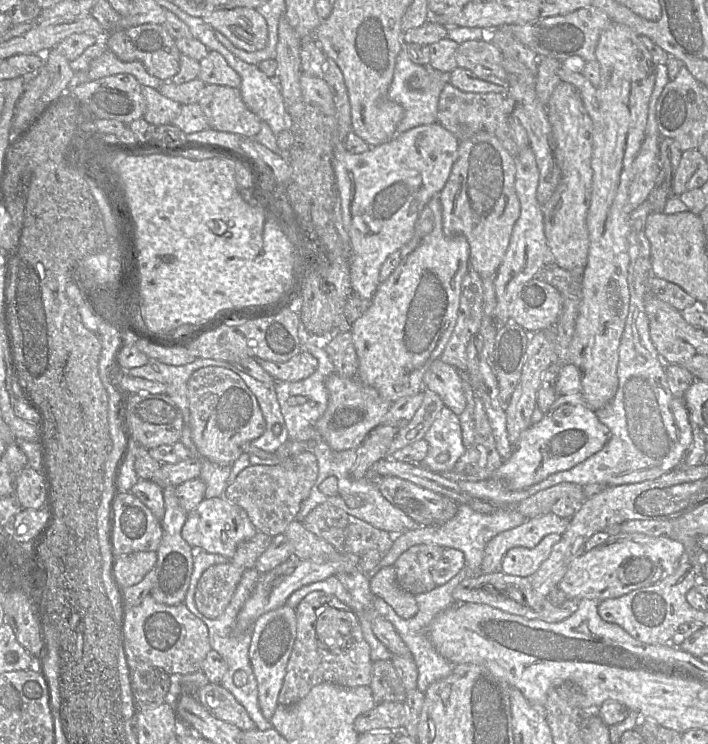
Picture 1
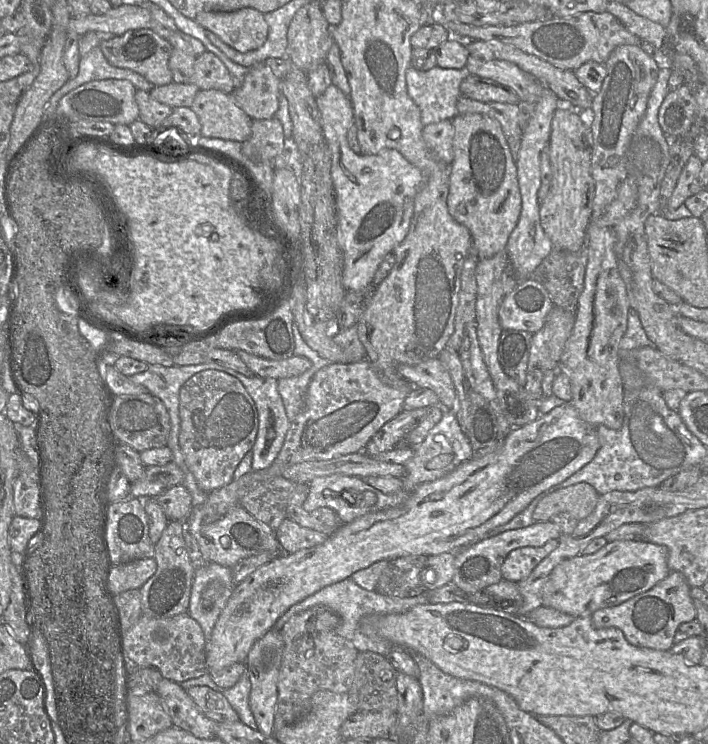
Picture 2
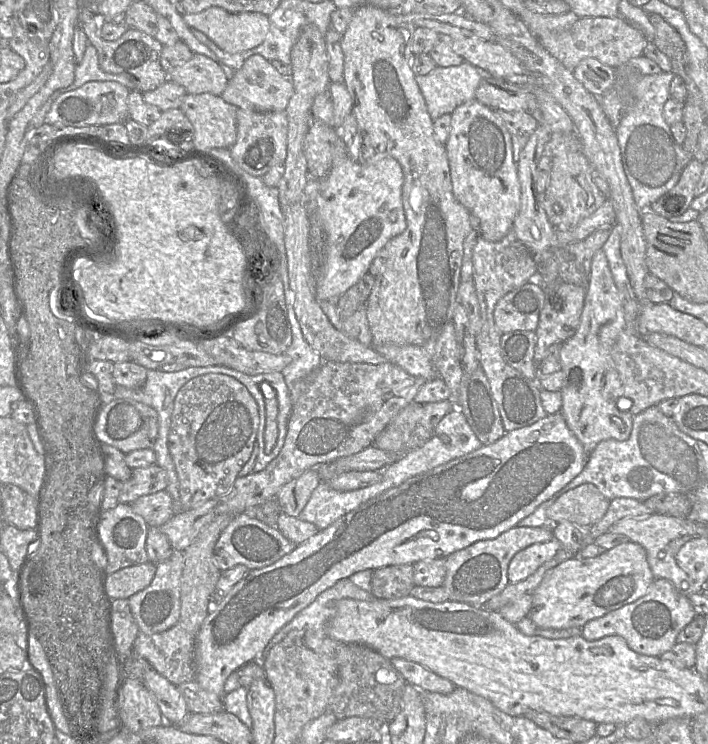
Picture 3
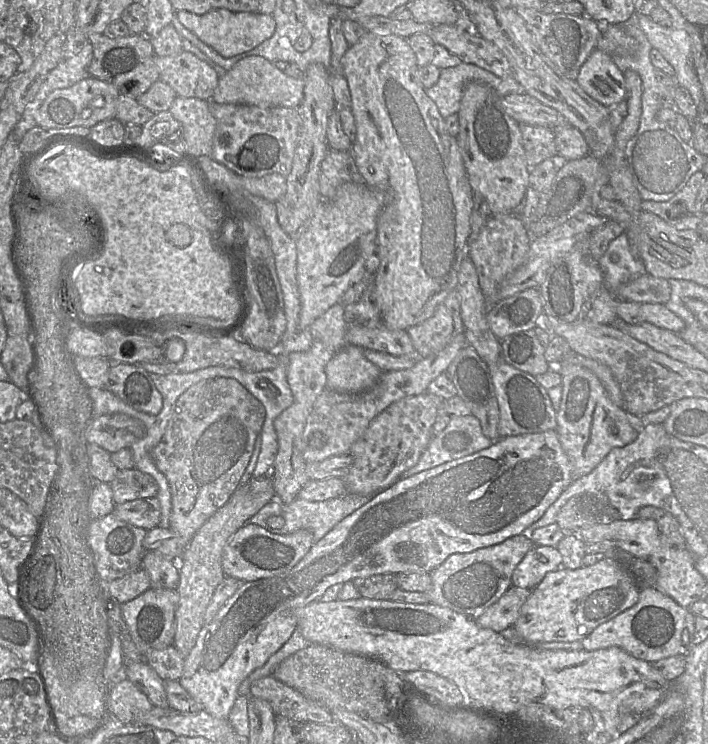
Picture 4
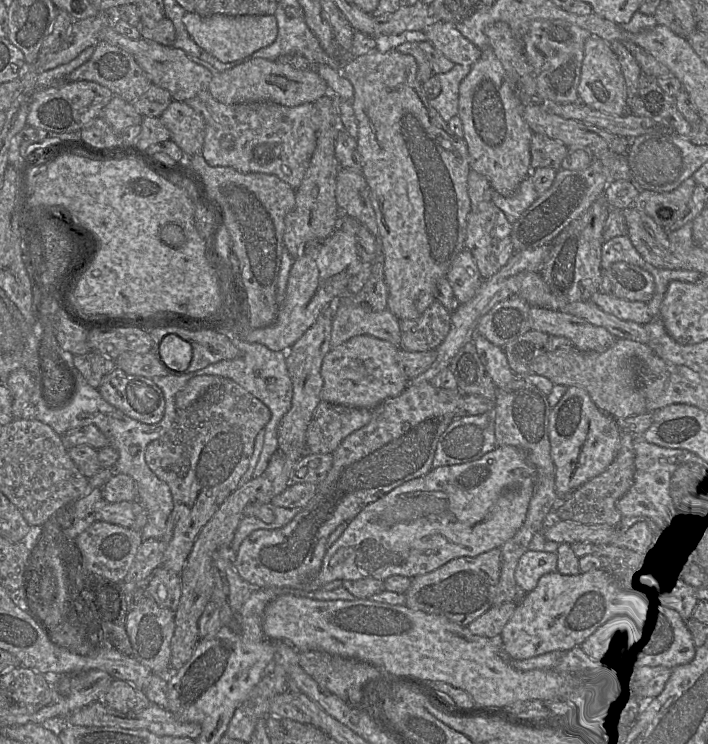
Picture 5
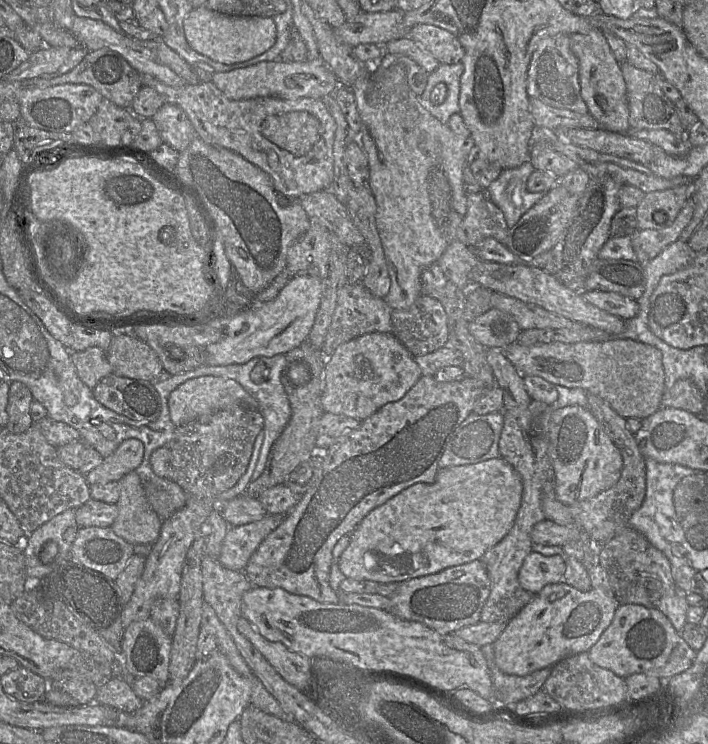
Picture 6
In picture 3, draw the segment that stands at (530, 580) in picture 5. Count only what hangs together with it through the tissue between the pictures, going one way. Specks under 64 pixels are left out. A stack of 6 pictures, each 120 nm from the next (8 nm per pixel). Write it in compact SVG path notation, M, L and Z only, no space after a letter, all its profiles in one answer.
M558 540L535 543L517 552L508 566L510 583L517 583L532 575L543 563L552 559L561 548Z

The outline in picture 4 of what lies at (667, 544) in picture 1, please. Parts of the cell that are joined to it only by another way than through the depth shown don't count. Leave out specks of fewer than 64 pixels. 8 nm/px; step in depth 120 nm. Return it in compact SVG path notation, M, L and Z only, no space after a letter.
M606 556L593 565L578 569L561 567L548 572L532 589L513 626L529 645L555 641L582 641L597 626L634 606L638 602L639 594L640 589L631 574L612 556Z

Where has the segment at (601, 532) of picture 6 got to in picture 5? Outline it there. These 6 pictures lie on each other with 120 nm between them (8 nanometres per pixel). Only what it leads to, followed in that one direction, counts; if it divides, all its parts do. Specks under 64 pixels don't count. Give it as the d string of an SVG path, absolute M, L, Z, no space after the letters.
M622 428L621 448L614 462L603 473L567 495L565 500L559 499L556 503L556 513L559 519L583 524L619 526L623 516L618 509L618 502L634 483L635 437Z

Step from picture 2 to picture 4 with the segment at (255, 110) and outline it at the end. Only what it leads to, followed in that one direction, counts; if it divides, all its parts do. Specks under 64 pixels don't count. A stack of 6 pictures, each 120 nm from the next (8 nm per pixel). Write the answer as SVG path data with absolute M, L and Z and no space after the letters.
M248 56L219 76L212 101L218 104L247 104L261 107L298 107L304 97L305 79L290 77L262 56Z

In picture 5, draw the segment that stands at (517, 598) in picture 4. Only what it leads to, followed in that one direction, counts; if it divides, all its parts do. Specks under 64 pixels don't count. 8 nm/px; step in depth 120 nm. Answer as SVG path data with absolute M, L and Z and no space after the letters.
M506 602L499 606L493 606L467 627L469 631L477 636L493 638L501 635L505 625L514 614L518 603Z

